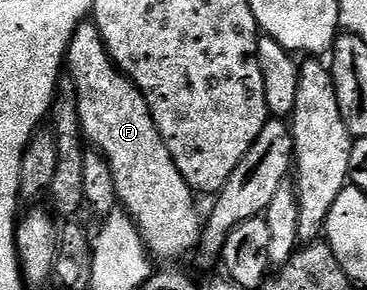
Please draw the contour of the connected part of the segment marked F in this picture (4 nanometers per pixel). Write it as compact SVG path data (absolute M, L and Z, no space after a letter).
M84 21L75 28L71 44L67 46L65 67L77 85L77 109L84 140L106 157L113 173L113 181L117 185L119 203L139 227L143 234L143 243L156 260L181 258L201 241L201 215L199 219L195 212L196 196L185 177L181 177L169 149L165 149L165 141L149 113L149 105L143 92L116 67L101 37L99 26L94 21Z

